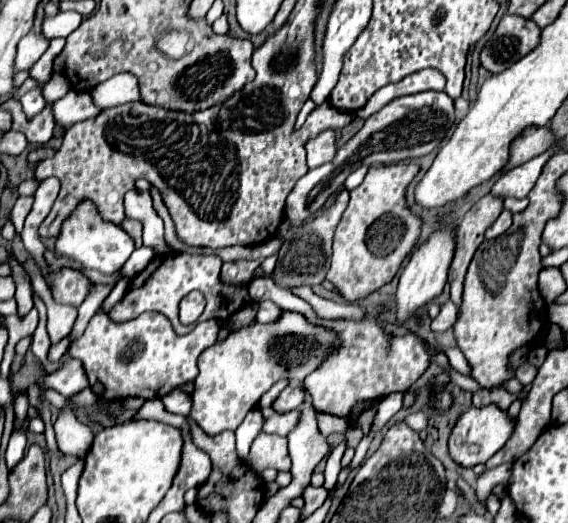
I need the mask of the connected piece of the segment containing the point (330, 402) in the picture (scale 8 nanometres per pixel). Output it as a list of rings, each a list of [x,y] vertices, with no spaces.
[[[265,276],[263,280],[255,280],[251,284],[253,300],[263,302],[271,300],[283,310],[293,310],[303,314],[309,322],[337,334],[341,340],[339,348],[335,348],[321,364],[317,370],[313,370],[305,380],[303,388],[307,394],[313,398],[313,406],[321,414],[331,414],[339,418],[349,418],[353,408],[363,402],[363,400],[381,400],[391,392],[407,392],[411,384],[429,368],[431,364],[431,352],[427,344],[411,330],[405,336],[395,336],[387,334],[383,330],[383,314],[389,312],[389,304],[383,302],[377,306],[377,312],[365,314],[361,320],[349,320],[349,318],[337,318],[337,320],[323,320],[315,314],[315,310],[295,294],[277,288],[277,284]]]

